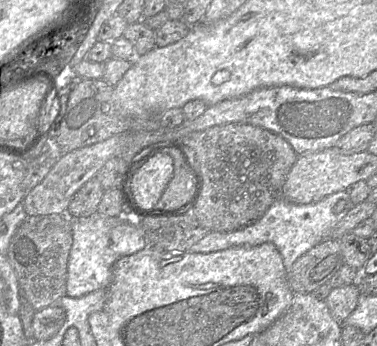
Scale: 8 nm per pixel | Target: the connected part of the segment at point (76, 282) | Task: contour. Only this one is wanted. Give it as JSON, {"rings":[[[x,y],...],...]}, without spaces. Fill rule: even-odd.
{"rings":[[[128,211],[117,217],[94,213],[89,217],[70,217],[73,237],[68,258],[66,295],[78,298],[102,288],[108,288],[112,281],[112,267],[119,259],[130,256],[146,248],[139,218]]]}

